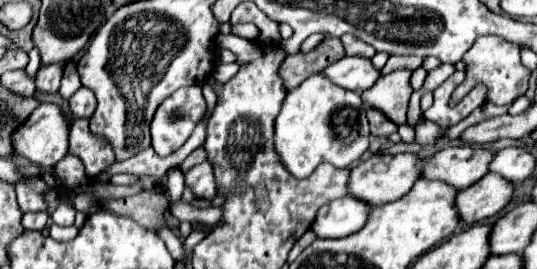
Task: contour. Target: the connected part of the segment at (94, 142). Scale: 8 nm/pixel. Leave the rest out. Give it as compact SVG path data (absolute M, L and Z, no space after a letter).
M75 119L71 127L71 153L77 155L85 165L85 175L97 179L105 169L115 163L115 153L111 151L111 143L101 135L91 135L87 119Z

